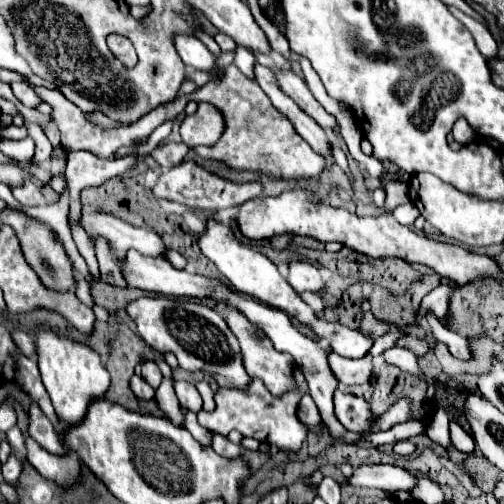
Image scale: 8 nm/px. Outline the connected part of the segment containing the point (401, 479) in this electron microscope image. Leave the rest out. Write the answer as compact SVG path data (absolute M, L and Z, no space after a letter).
M360 465L354 469L348 483L354 487L376 487L386 491L412 491L416 479L398 465Z

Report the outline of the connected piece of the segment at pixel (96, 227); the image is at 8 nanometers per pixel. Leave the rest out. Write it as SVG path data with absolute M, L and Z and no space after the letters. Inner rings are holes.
M82 211L82 225L90 233L90 237L104 235L114 255L120 255L120 251L128 249L136 249L142 255L152 255L152 257L162 257L164 253L164 243L156 235L156 231L130 225L112 213L90 215Z

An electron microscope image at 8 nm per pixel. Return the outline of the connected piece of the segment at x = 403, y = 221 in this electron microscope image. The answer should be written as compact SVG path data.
M406 203L406 205L400 205L392 211L392 217L400 223L400 225L406 225L406 227L412 227L416 217L418 217L418 209L412 205L412 203Z

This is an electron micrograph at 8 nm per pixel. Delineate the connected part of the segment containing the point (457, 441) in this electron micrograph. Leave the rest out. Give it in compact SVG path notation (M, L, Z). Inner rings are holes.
M454 419L450 421L450 439L452 439L452 445L462 453L472 453L476 447L472 435Z

